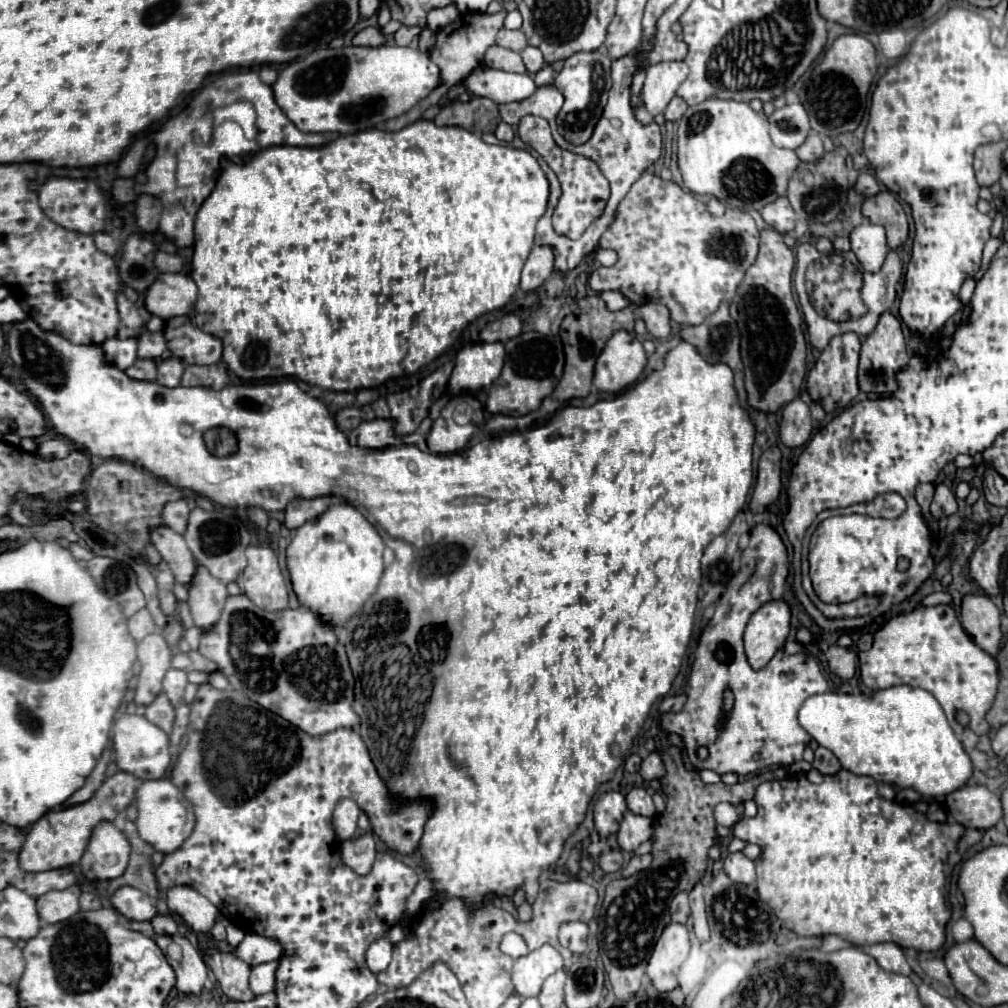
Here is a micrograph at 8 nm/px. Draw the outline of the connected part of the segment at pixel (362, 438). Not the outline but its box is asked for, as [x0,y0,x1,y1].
[348,419,396,449]

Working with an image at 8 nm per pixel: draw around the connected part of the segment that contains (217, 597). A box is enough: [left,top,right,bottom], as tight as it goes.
[188,567,228,631]

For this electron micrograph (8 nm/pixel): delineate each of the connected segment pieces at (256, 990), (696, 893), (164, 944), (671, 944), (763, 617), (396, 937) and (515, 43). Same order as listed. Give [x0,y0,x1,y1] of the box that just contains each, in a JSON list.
[[250,961,278,995],[688,883,708,941],[156,933,208,995],[646,923,690,991],[744,601,790,671],[366,924,408,974],[496,29,528,51]]

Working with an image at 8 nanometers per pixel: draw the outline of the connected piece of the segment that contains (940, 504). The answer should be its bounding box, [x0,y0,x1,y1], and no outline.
[932,485,956,519]

